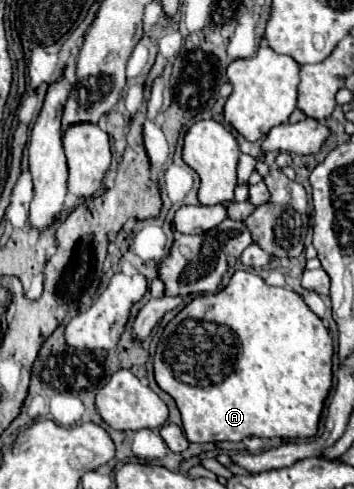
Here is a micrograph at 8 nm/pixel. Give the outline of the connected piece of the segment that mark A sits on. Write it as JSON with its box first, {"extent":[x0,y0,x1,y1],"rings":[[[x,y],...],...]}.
{"extent":[153,270,333,442],"rings":[[[237,270],[229,278],[227,286],[215,294],[203,294],[193,298],[163,330],[161,340],[157,344],[157,352],[153,356],[155,362],[155,380],[161,390],[165,390],[179,406],[181,416],[183,416],[183,428],[185,436],[189,442],[241,442],[243,438],[249,436],[259,436],[259,438],[313,438],[317,432],[323,400],[329,394],[331,388],[331,356],[333,356],[333,340],[327,332],[327,328],[321,324],[321,320],[307,308],[303,298],[295,294],[291,288],[275,288],[267,286],[257,274]]]}

